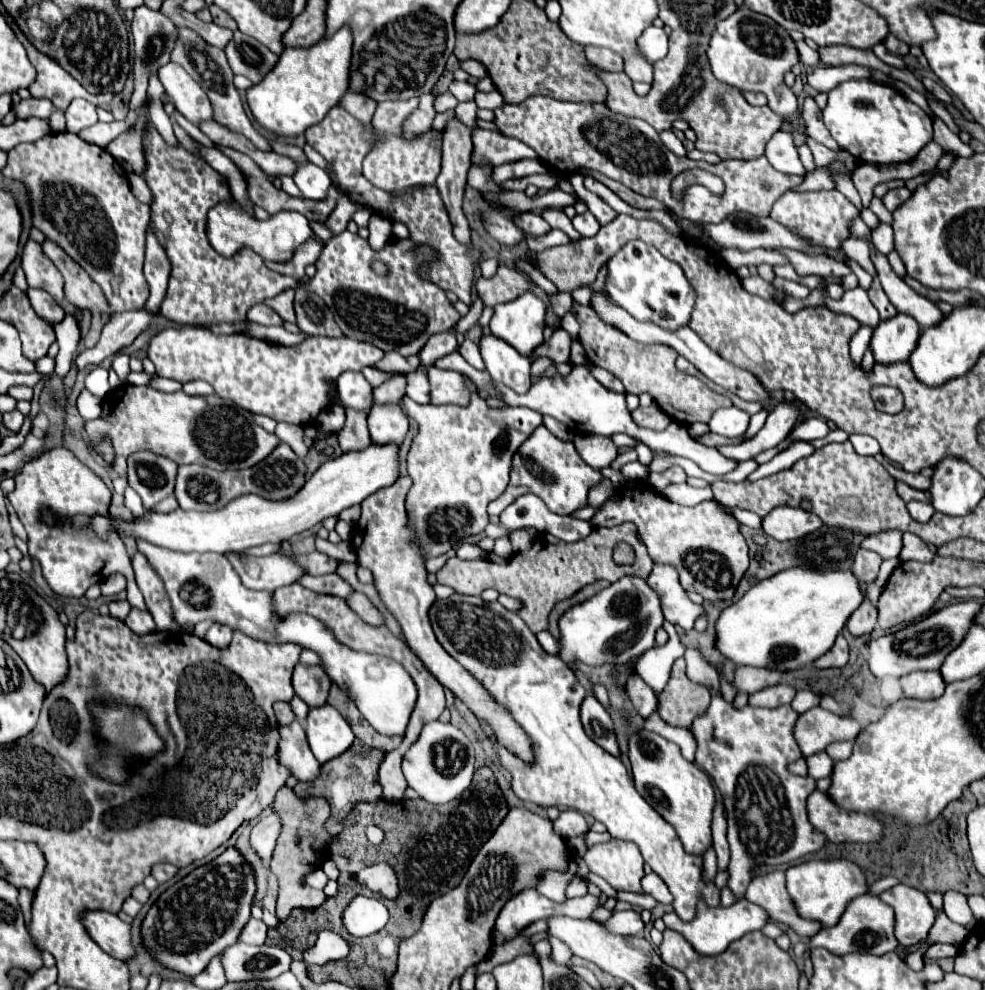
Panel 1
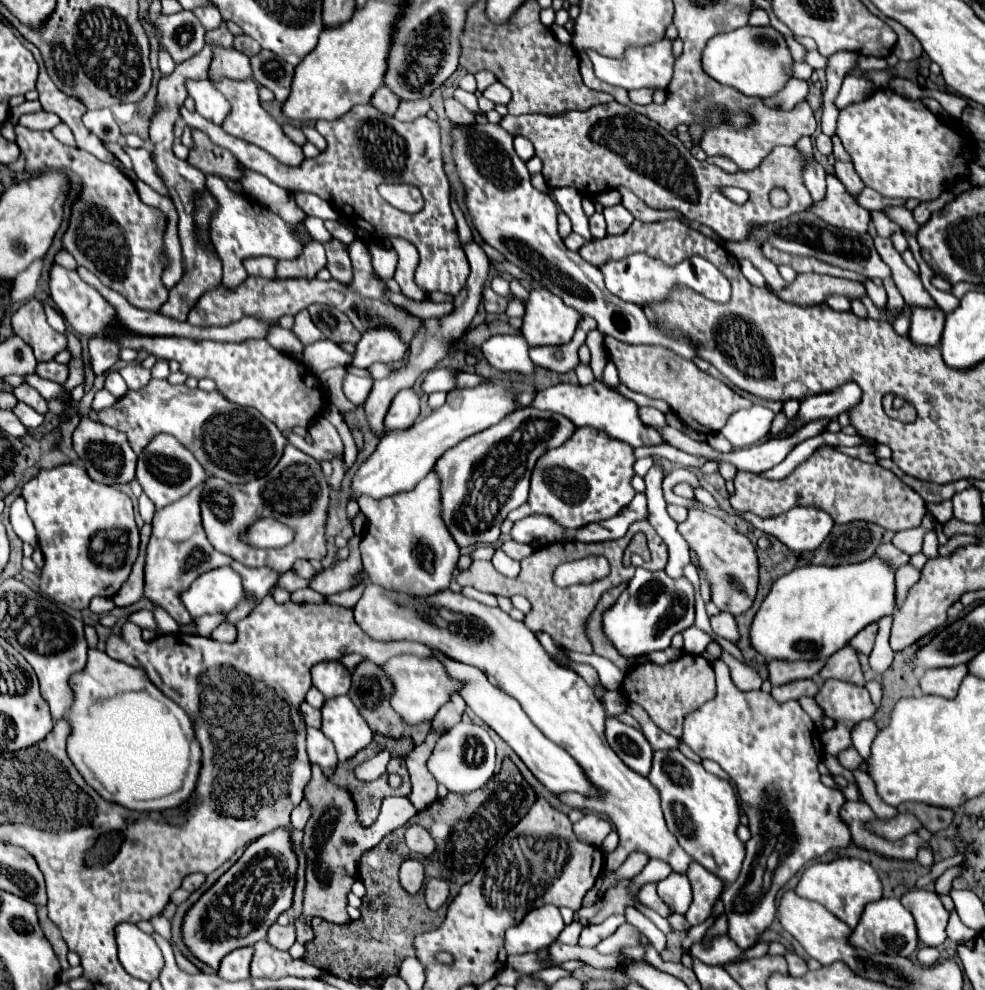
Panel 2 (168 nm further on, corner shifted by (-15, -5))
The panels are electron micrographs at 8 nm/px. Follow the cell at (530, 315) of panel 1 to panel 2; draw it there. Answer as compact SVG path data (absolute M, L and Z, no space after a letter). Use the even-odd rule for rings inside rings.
M534 288L526 304L522 334L530 346L556 346L570 342L582 314L566 306L546 288Z

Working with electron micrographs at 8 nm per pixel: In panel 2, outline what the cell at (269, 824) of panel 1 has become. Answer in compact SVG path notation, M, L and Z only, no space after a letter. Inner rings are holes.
M302 800L294 810L292 810L292 828L302 830L308 822L308 812L312 812L308 800Z

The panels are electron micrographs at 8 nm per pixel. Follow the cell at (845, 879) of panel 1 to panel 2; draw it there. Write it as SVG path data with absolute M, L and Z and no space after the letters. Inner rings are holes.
M838 858L828 864L812 864L810 868L806 868L796 886L796 894L800 898L816 900L842 922L846 922L850 928L856 928L858 916L862 916L864 906L882 898L882 884L870 864L856 858Z

